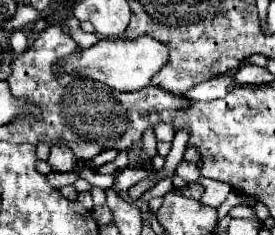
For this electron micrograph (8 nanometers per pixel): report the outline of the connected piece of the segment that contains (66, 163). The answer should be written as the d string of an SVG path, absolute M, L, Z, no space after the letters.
M53 146L47 162L53 172L71 172L75 168L77 158L75 158L75 154L71 154L71 150L67 146Z

